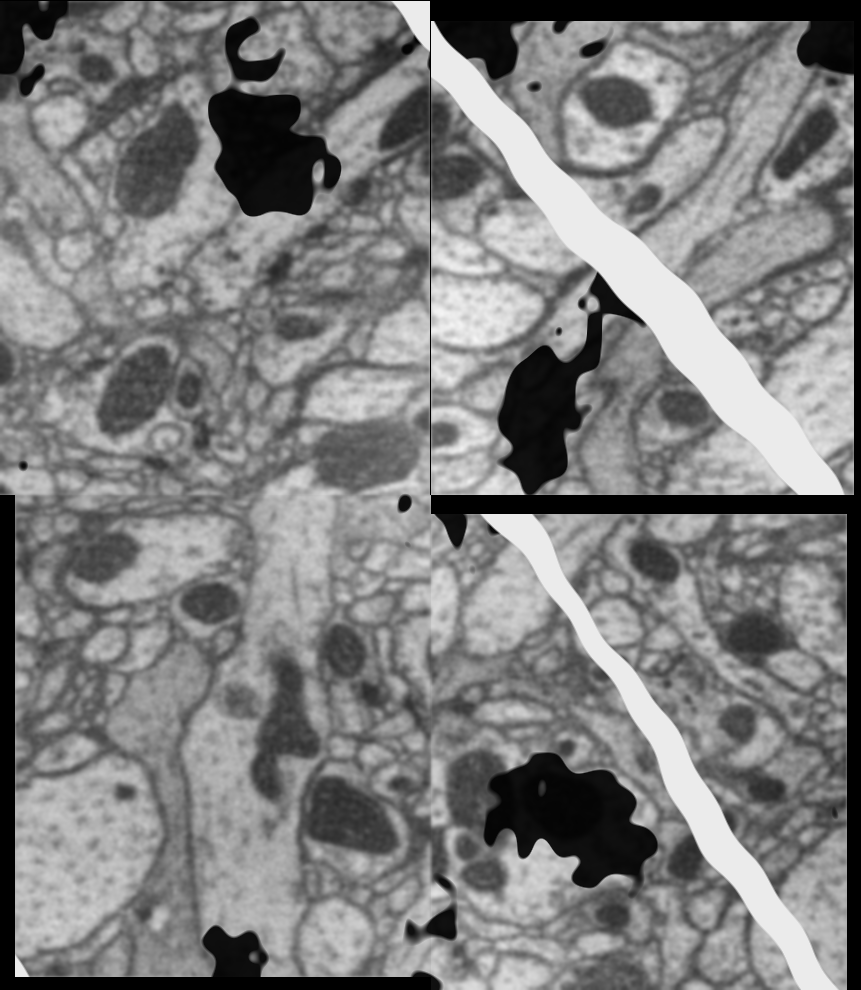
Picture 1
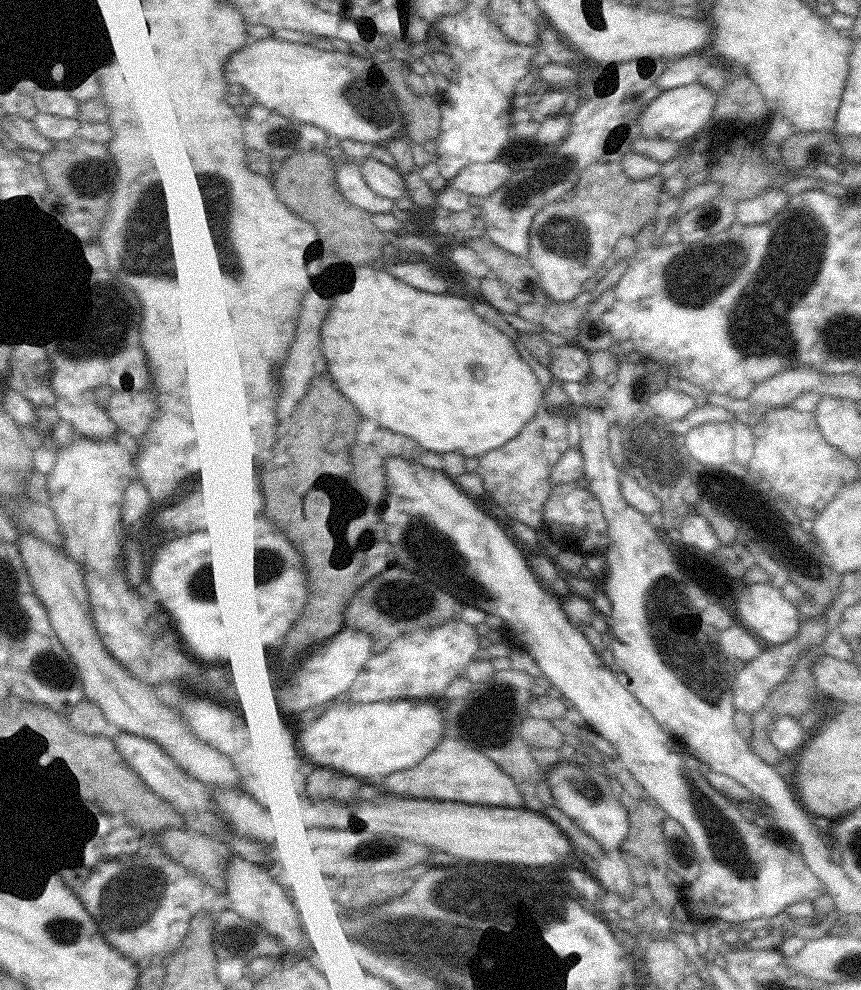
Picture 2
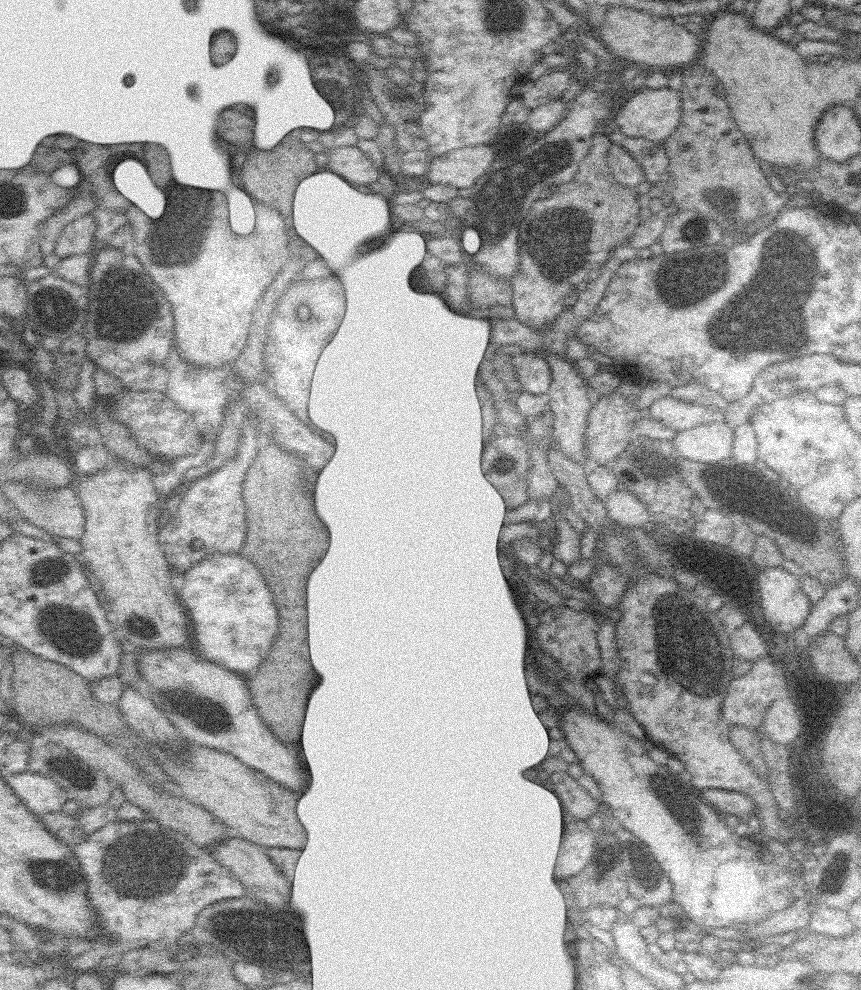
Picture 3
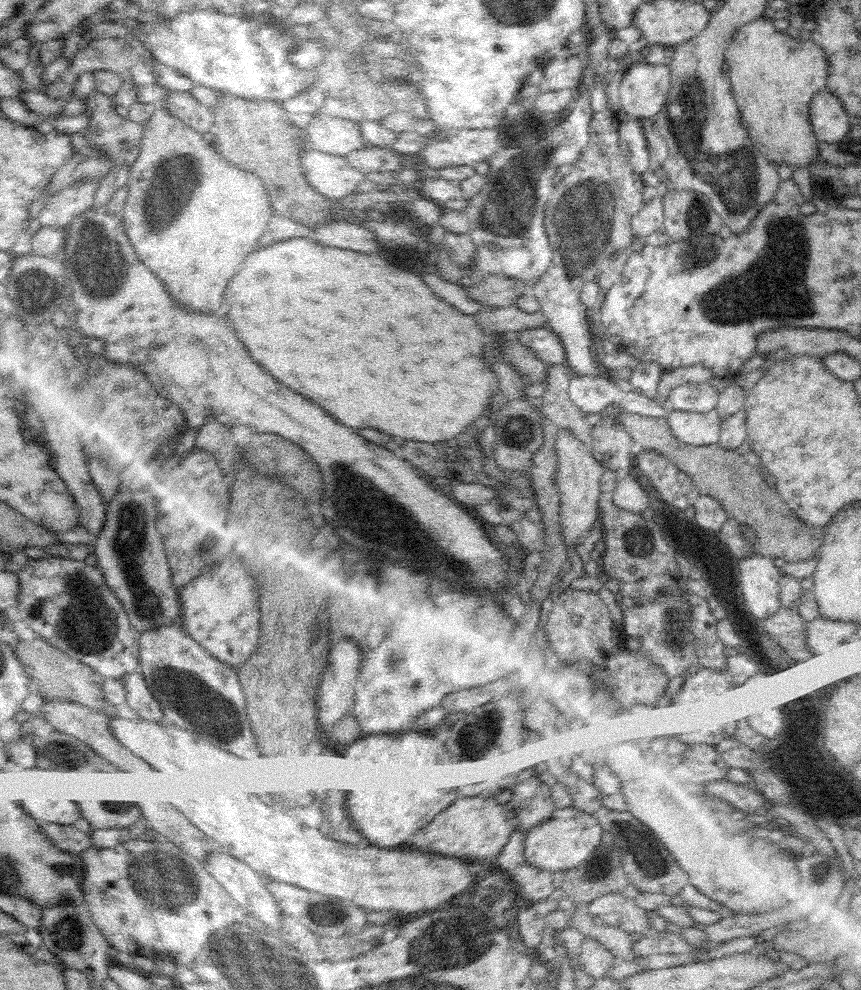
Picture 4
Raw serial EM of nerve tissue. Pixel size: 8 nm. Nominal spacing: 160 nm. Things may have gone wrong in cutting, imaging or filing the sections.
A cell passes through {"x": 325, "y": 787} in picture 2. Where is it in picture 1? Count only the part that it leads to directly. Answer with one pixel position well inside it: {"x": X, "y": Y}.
{"x": 493, "y": 392}

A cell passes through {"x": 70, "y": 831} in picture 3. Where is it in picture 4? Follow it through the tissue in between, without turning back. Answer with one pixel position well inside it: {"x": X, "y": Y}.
{"x": 65, "y": 838}

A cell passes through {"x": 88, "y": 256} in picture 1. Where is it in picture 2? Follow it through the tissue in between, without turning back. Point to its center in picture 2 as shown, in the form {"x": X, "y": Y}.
{"x": 786, "y": 734}

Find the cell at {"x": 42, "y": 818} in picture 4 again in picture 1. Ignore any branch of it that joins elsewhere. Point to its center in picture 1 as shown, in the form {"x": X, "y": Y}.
{"x": 814, "y": 305}

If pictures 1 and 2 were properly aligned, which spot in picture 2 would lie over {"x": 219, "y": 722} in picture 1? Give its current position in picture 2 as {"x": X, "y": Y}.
{"x": 275, "y": 246}

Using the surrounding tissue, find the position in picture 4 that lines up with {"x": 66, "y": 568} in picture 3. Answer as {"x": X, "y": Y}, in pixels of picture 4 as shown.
{"x": 82, "y": 575}

